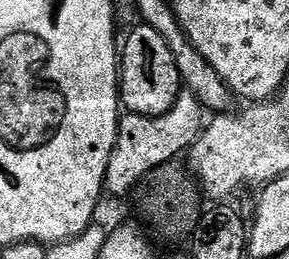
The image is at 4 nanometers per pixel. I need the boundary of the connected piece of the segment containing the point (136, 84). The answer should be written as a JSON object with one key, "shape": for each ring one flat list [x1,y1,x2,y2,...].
{"shape":[[145,24,127,36,126,42,120,46,120,102,129,113,155,118,167,114,176,104,178,95,183,93,184,83,176,68,176,60,172,56,172,48,156,32,156,28]]}

